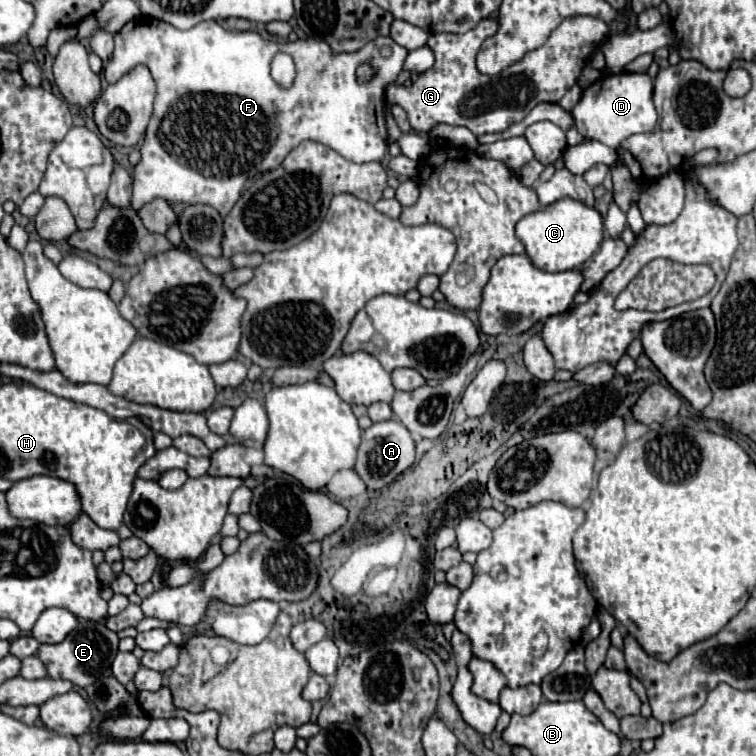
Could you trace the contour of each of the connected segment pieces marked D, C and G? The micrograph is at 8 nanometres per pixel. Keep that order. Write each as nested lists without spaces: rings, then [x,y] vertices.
[[[603,74],[583,90],[581,100],[571,110],[575,128],[583,138],[597,140],[609,148],[619,148],[625,138],[639,132],[649,132],[657,124],[653,106],[653,80],[647,74]]]
[[[559,200],[543,210],[523,216],[515,228],[517,238],[525,246],[529,260],[545,272],[563,272],[581,268],[601,246],[603,240],[603,216],[595,208],[587,208],[577,200]]]
[[[573,16],[563,20],[549,36],[549,40],[523,56],[521,62],[509,66],[497,76],[481,74],[475,66],[475,56],[485,38],[497,32],[497,22],[491,18],[481,20],[465,34],[429,34],[429,46],[435,52],[435,66],[411,86],[389,84],[389,104],[399,104],[411,122],[411,130],[427,134],[435,124],[459,124],[469,128],[475,136],[487,132],[505,132],[511,124],[521,122],[539,102],[559,102],[563,94],[577,84],[587,58],[603,44],[609,26],[591,16]]]

